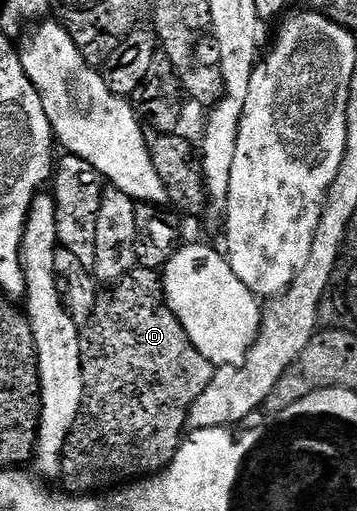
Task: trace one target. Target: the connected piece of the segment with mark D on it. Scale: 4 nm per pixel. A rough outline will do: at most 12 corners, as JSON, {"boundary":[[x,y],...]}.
{"boundary":[[138,265],[97,298],[72,493],[161,474],[210,385]]}

